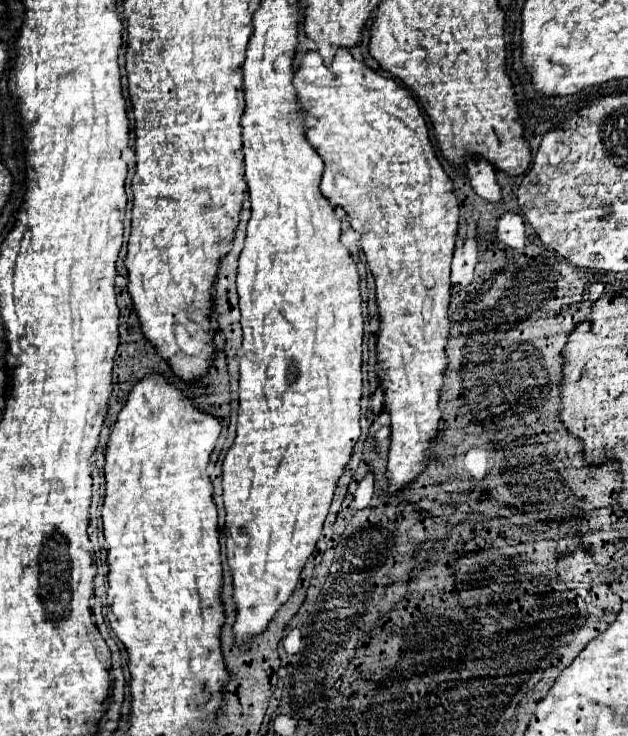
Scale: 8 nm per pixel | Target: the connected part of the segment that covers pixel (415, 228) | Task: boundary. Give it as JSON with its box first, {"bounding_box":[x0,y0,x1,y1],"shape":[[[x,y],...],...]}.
{"bounding_box":[294,49,458,495],"shape":[[[346,49],[336,53],[330,67],[322,63],[318,53],[310,51],[304,55],[302,65],[294,75],[294,87],[304,111],[318,119],[318,123],[306,131],[306,137],[326,165],[320,189],[332,205],[346,211],[352,229],[360,233],[362,251],[376,281],[376,305],[380,313],[376,373],[384,391],[384,409],[390,415],[390,453],[386,465],[388,495],[396,495],[428,467],[428,449],[438,435],[442,417],[438,401],[448,369],[450,263],[458,233],[458,201],[434,147],[430,145],[428,127],[420,115],[418,103],[410,91],[400,87],[394,79],[382,77],[356,61]]]}

